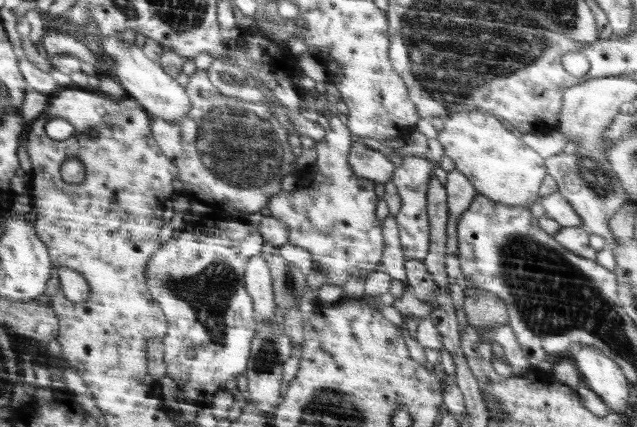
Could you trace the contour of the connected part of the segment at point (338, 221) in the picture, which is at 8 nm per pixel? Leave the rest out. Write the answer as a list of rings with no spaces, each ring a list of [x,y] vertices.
[[[325,107],[317,123],[326,131],[326,138],[315,142],[316,162],[306,168],[306,181],[279,192],[269,200],[268,209],[274,220],[288,226],[289,242],[310,252],[326,283],[342,287],[350,277],[366,278],[380,269],[385,245],[382,216],[378,216],[380,182],[353,172],[348,156],[355,137],[343,117]]]

